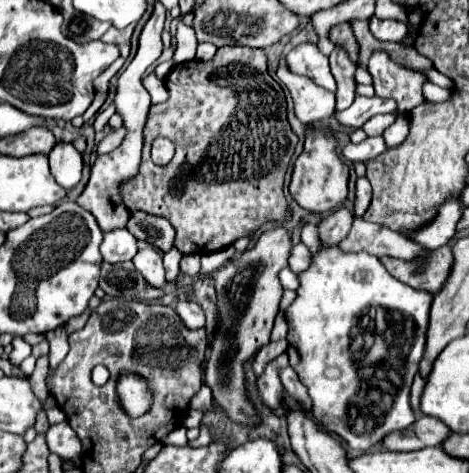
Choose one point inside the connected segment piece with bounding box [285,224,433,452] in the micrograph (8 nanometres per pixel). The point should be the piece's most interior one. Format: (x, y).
(338, 286)

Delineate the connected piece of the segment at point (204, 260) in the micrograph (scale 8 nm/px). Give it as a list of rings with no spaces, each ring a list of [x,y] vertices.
[[[233,245],[228,246],[225,249],[218,250],[217,252],[211,252],[209,254],[203,254],[200,259],[200,271],[199,273],[203,276],[208,276],[211,272],[220,268],[227,262],[236,256],[237,252]]]

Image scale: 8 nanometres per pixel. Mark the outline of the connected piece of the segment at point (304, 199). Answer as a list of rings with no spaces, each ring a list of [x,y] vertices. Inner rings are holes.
[[[307,130],[305,150],[295,162],[293,178],[289,184],[289,192],[297,200],[297,204],[309,212],[327,214],[339,208],[347,198],[347,180],[349,180],[349,168],[345,162],[341,162],[339,154],[335,152],[335,138],[331,138],[321,130],[319,132]]]

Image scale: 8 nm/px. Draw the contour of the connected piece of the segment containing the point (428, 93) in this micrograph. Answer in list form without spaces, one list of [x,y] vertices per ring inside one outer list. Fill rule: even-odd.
[[[427,82],[427,84],[423,84],[423,96],[429,102],[445,102],[451,96],[451,92],[447,88],[439,88],[439,86]]]

